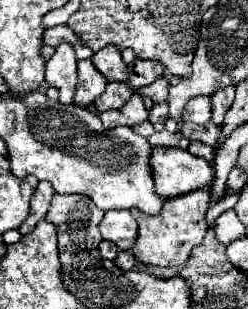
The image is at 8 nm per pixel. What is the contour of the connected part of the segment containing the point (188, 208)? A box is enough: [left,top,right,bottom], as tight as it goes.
[130,188,210,268]

